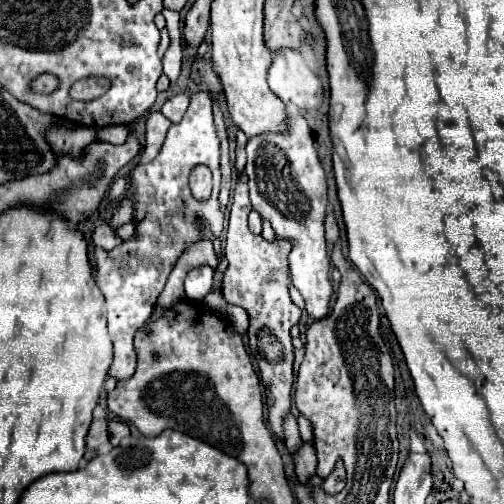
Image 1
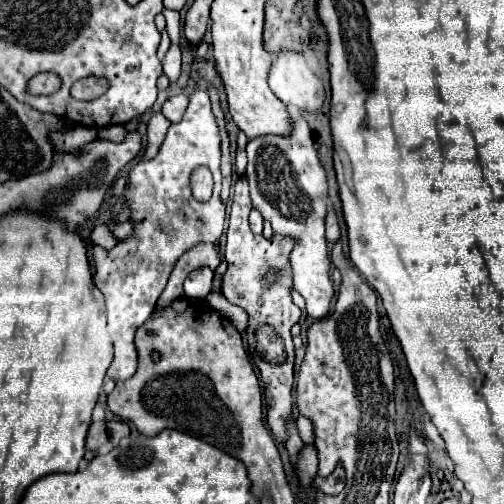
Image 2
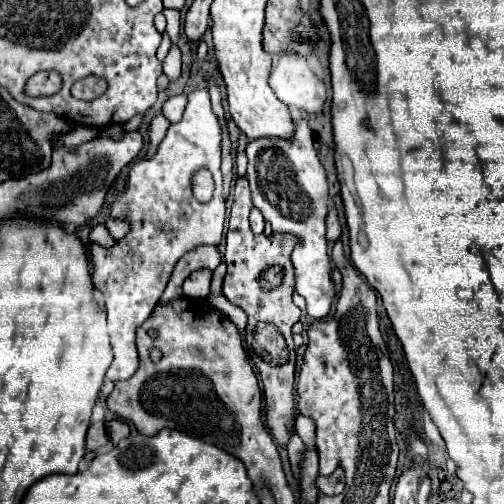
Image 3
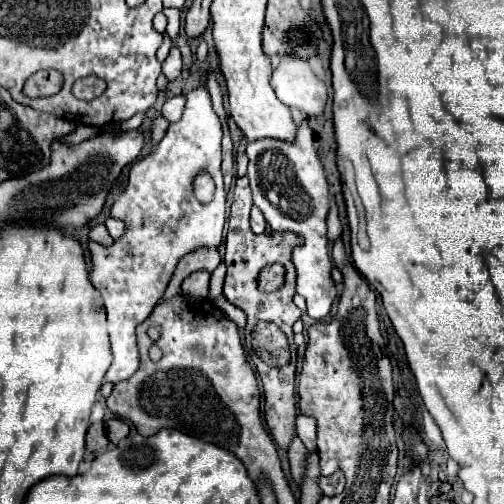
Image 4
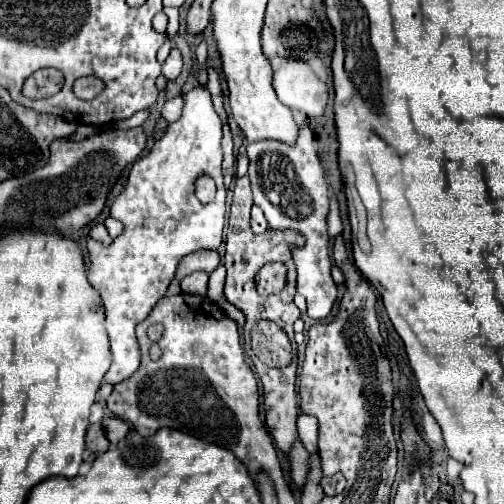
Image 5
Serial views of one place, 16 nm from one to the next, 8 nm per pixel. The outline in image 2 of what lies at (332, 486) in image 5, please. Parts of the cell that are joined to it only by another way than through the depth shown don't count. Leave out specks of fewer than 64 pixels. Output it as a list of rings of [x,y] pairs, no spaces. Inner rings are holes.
[[[338,464],[328,478],[316,476],[313,484],[318,486],[322,492],[326,492],[326,494],[338,494],[338,492],[342,492],[346,484],[346,474],[344,474],[342,464]]]

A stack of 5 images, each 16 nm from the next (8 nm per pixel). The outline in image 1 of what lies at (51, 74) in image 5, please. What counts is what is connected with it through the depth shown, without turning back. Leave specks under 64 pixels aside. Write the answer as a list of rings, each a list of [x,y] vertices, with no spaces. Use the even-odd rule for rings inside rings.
[[[42,74],[32,82],[32,88],[36,92],[52,92],[52,90],[58,88],[58,80],[54,76],[50,76],[50,74]]]

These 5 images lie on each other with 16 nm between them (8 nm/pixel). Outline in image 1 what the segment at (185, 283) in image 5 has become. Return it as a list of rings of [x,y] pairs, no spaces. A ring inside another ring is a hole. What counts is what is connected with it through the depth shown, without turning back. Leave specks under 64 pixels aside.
[[[208,266],[202,268],[192,268],[184,280],[184,290],[190,300],[194,298],[204,298],[208,294],[208,276],[212,276],[214,270]]]

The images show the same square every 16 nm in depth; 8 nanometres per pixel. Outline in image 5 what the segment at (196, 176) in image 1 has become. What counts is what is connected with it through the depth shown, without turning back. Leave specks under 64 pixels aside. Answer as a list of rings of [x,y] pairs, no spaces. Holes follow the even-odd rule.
[[[201,175],[195,182],[195,196],[203,204],[210,203],[215,198],[216,185],[214,180],[208,175]]]

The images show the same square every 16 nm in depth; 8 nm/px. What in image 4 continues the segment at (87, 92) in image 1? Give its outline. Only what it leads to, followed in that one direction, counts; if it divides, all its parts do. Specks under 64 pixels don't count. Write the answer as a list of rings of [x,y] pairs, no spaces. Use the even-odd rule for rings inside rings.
[[[96,76],[80,78],[72,86],[72,94],[76,98],[82,98],[82,100],[92,100],[92,98],[100,96],[104,90],[106,90],[106,82],[102,78],[96,78]]]

